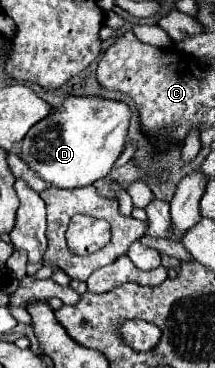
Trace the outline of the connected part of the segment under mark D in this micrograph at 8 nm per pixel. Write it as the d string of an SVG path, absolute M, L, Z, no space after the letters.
M70 96L64 100L62 110L56 110L30 128L20 144L18 156L36 172L36 176L58 188L88 186L110 174L112 164L126 142L128 120L130 110L122 102Z

